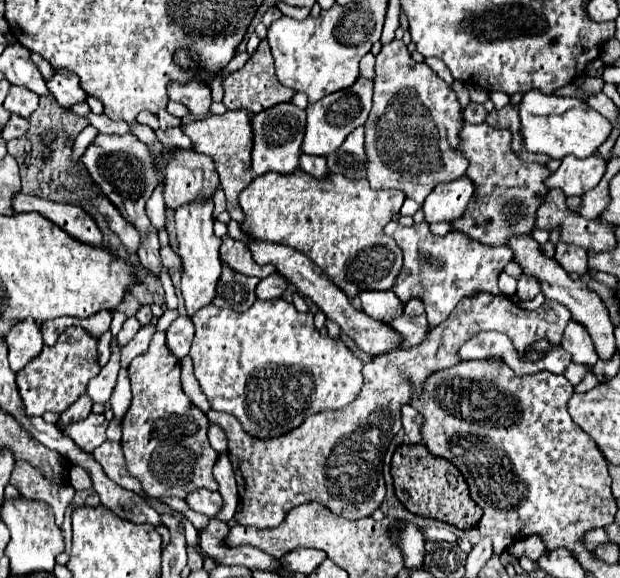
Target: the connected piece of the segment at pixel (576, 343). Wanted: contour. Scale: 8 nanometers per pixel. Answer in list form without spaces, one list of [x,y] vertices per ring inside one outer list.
[[[569,321],[565,331],[563,331],[563,341],[561,347],[573,357],[573,363],[585,363],[585,365],[595,365],[597,363],[597,351],[593,347],[593,339],[589,335],[589,331],[577,323],[577,321]]]

